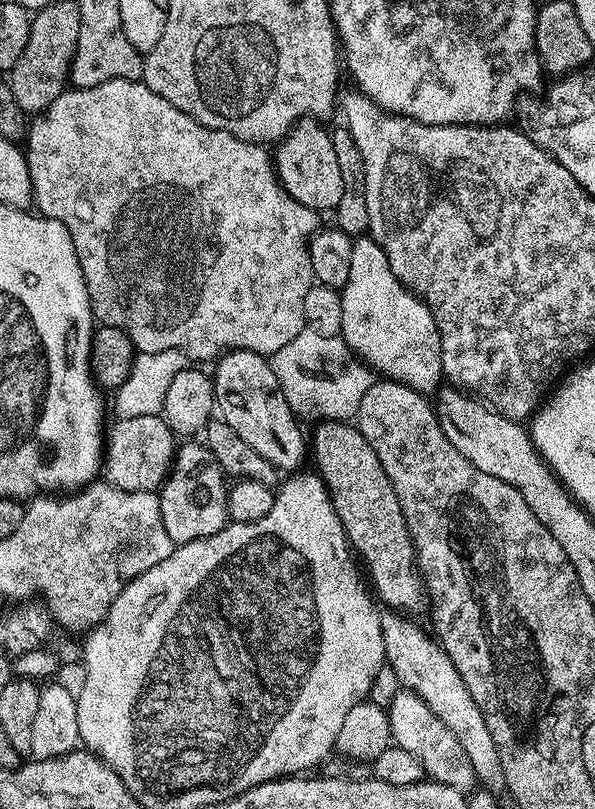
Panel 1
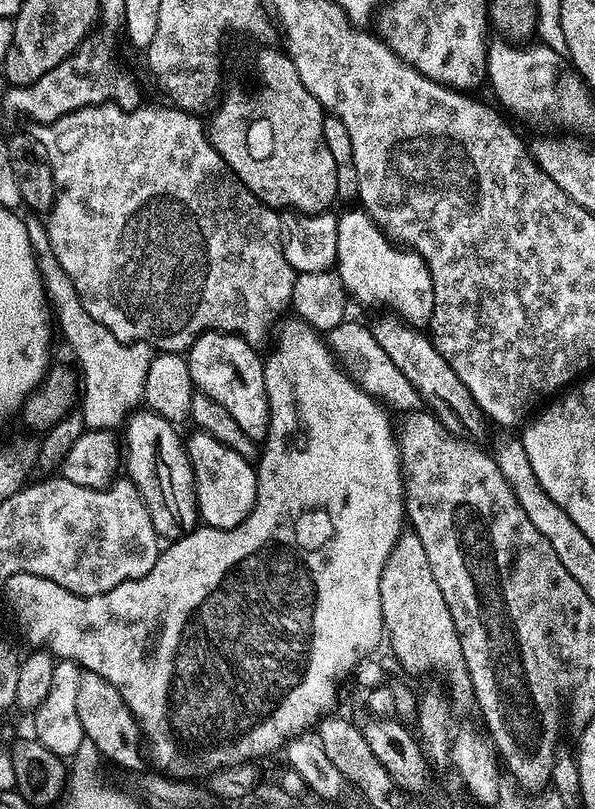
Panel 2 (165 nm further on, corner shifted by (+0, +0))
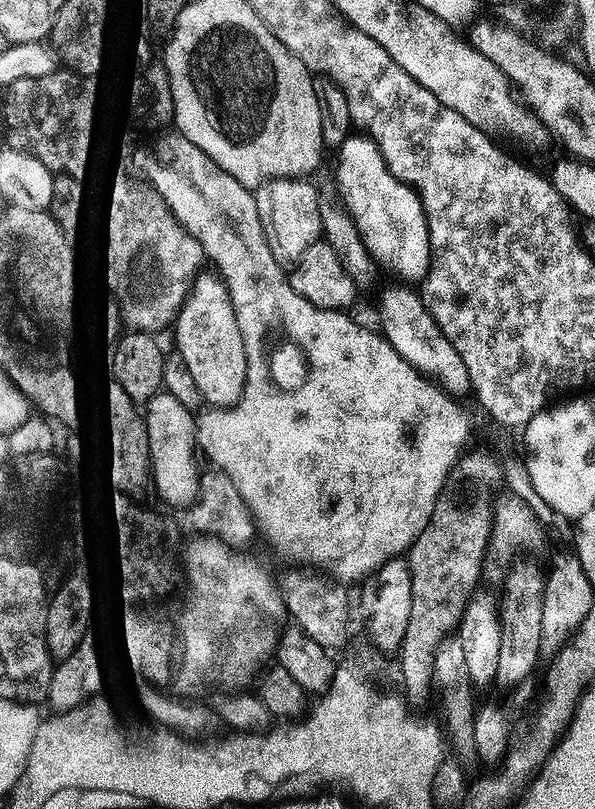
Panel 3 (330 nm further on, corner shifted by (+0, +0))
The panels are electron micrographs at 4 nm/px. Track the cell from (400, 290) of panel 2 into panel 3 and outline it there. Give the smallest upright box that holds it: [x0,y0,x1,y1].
[334,135,432,281]

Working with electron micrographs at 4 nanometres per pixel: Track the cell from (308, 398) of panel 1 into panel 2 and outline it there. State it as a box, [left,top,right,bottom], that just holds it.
[328,318,422,412]

